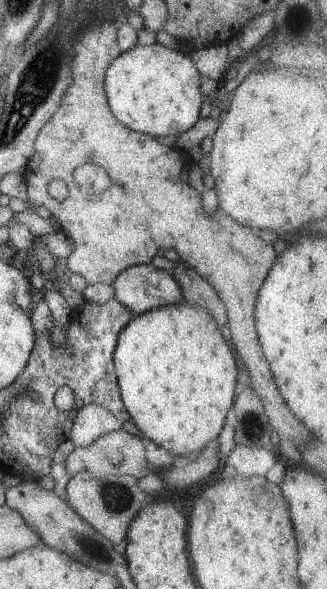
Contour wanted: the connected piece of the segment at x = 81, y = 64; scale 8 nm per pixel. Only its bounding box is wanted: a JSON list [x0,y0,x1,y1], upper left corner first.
[23,22,307,468]

